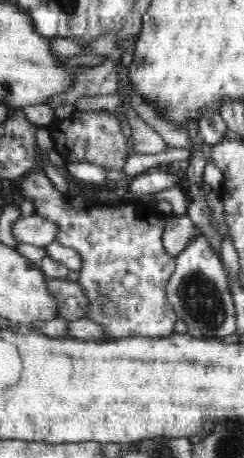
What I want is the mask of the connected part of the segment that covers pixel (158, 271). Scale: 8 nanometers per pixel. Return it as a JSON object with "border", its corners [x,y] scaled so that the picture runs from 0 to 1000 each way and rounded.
{"border":[[[168,362],[127,380],[111,380],[86,400],[82,419],[119,441],[143,445],[143,465],[234,489],[234,526],[250,535],[295,539],[332,555],[332,592],[316,609],[340,624],[348,646],[365,655],[357,697],[398,703],[430,721],[430,742],[475,742],[512,736],[652,738],[713,727],[717,681],[689,664],[676,629],[689,609],[717,587],[717,561],[701,561],[668,539],[668,498],[689,485],[639,454],[639,443],[570,445],[463,437],[434,445],[365,445],[352,452],[299,452],[287,430],[246,424],[197,391]]]}

